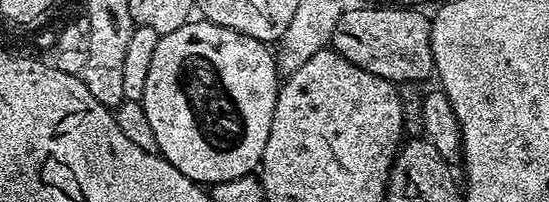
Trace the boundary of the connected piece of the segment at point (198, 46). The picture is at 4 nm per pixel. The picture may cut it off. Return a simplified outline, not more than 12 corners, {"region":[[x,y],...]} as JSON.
{"region":[[196,20],[158,37],[141,102],[161,156],[251,175],[280,73]]}

